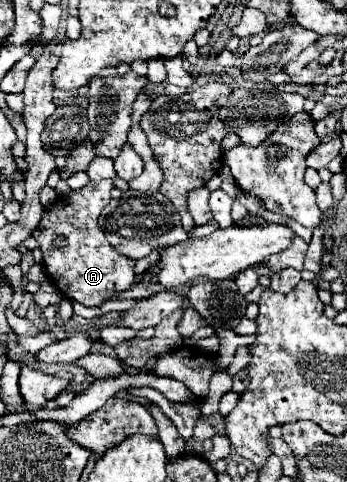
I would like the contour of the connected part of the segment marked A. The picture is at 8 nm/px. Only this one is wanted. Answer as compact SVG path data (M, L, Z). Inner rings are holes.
M101 180L99 184L89 182L79 190L71 190L59 196L51 206L43 208L39 228L33 232L33 238L43 250L43 266L55 284L55 288L69 300L75 300L83 306L99 306L115 292L127 290L135 282L135 260L119 254L105 238L103 230L97 224L97 218L111 200L113 180ZM55 236L65 236L65 248L53 248L51 240Z

